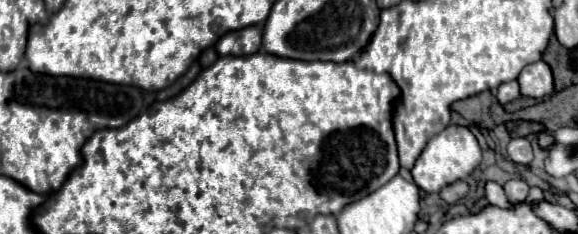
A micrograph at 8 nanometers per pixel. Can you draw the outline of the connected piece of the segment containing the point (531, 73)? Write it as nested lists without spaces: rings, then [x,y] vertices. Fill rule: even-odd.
[[[535,61],[535,63],[529,63],[527,67],[523,67],[517,81],[521,87],[521,95],[525,95],[525,97],[539,99],[539,97],[553,93],[553,75],[545,61]]]

